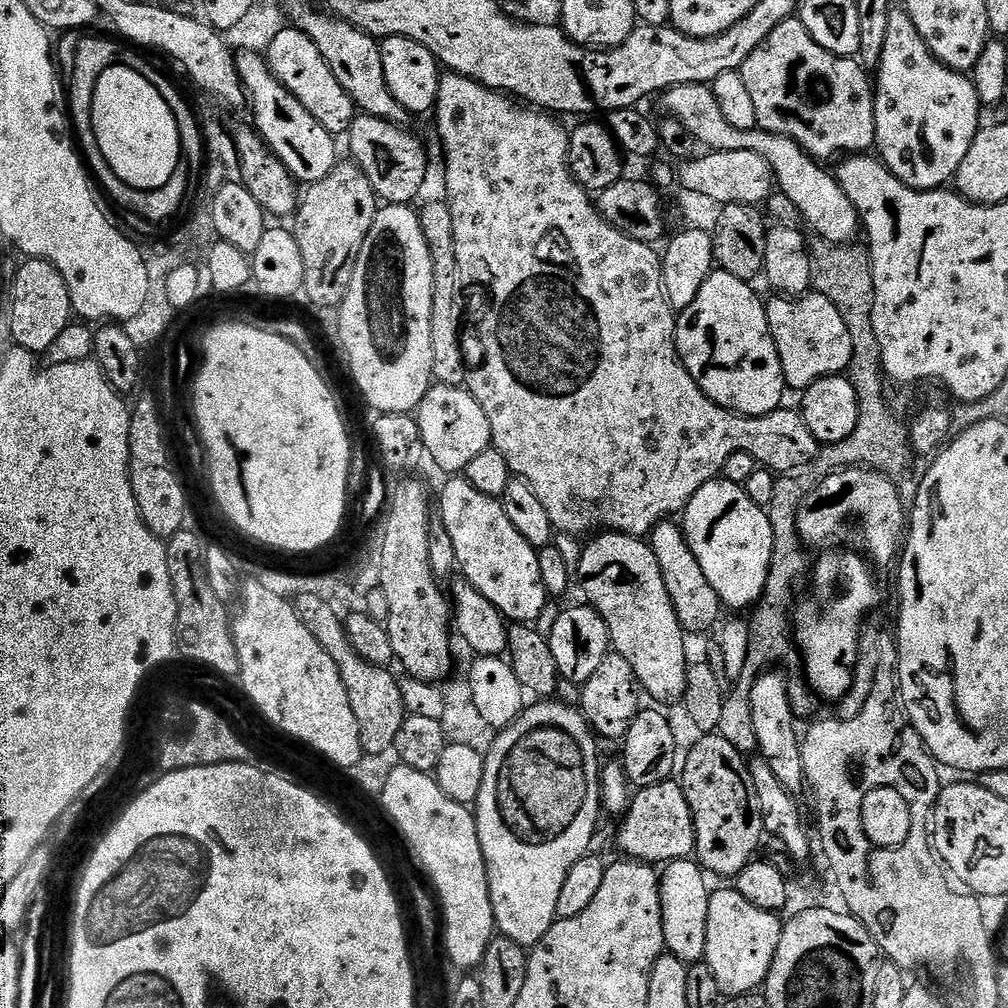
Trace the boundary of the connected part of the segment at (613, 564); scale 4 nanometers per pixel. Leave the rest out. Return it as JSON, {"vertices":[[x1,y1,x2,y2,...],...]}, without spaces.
{"vertices":[[604,532,588,542,583,545,575,575,588,595,587,603,606,622,615,655,630,662,645,693,648,691,656,700,683,701,690,665,684,649,686,630,670,602,670,594,666,594,666,582,651,543,621,532]]}

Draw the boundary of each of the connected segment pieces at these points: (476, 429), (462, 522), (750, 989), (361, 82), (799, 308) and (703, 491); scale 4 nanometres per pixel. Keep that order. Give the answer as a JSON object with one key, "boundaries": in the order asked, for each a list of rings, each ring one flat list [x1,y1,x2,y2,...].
{"boundaries":[[[447,382,433,383,424,395,424,401,414,413,416,431,422,434,422,442,427,459,433,460,446,474,460,474,465,468,482,454,482,450,492,447,492,431,490,430,490,418,486,418,486,410,478,406,478,402,469,394,467,387,449,384]],[[462,476,447,480,440,492,438,518,454,542,461,575,500,611,505,621,531,625,550,602,539,576,537,549,512,525,497,497,474,490]],[[728,886,721,892,712,892,710,914,706,918,706,950,703,963,714,974,721,993,725,997,746,996,755,993,768,979,768,971,774,962,780,936,785,925,775,912,758,910]],[[308,4,294,5,290,8,290,16,295,27,301,28,306,38,310,38,310,42,314,42,318,50,322,50,322,58,326,58,326,66,334,70,334,78,342,82,342,90,350,94,350,98,363,115,391,120,393,124,398,125,403,125,404,119,409,119,410,113,396,101,394,94,390,94,390,86,386,86,380,46,373,36,350,26,350,22,340,20,324,10,319,12]],[[776,294,772,297,774,297,773,300,769,299,766,304,768,325,770,334,774,338,774,346,778,350,778,358,782,362,785,385,789,389,803,390,810,387,815,380,847,373,851,366,854,346,851,345,850,333,846,330,846,325,842,322,838,310,834,308,833,302,819,294,807,294,795,298]],[[723,478,706,482,682,513,684,537,692,547,702,574,714,586,721,605,751,609,760,599,774,551,774,534,767,511,745,494,743,487]]]}

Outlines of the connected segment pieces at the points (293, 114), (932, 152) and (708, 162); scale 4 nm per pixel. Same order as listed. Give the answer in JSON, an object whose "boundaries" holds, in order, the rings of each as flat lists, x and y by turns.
{"boundaries":[[[241,50,235,57,236,73,244,84,250,108,252,104,255,131,263,136,265,144,301,185,307,186,326,178,338,163,337,141,334,137,328,133,324,136,324,144,316,144,316,148,324,148,324,152,304,152,304,121,308,116,305,106,294,97,294,94,280,85,263,55,254,51]],[[892,6,889,18,880,66,874,72,874,148,902,183,929,192,945,187,962,166,962,158,970,154,970,142,982,127,982,105,971,79,946,67,928,49,903,7]],[[730,150,729,152,709,151,708,156,697,155,688,158,678,168,679,187,686,191,706,194,721,206,726,204,751,204,760,206,774,192,774,177,770,166,758,154,750,150]]]}

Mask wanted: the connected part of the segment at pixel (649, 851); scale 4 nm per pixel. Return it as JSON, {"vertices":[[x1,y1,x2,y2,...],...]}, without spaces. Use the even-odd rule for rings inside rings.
{"vertices":[[675,779,639,789,631,797,628,810,619,823,620,848,627,859,663,866,674,860,687,860,695,853,694,818,683,787]]}

